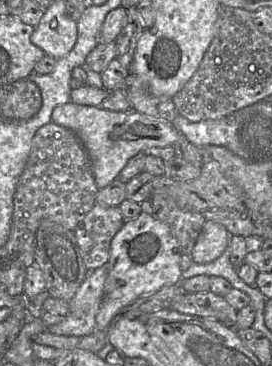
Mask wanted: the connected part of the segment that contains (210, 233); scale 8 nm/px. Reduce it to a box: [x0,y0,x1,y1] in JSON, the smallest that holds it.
[191,220,233,263]

